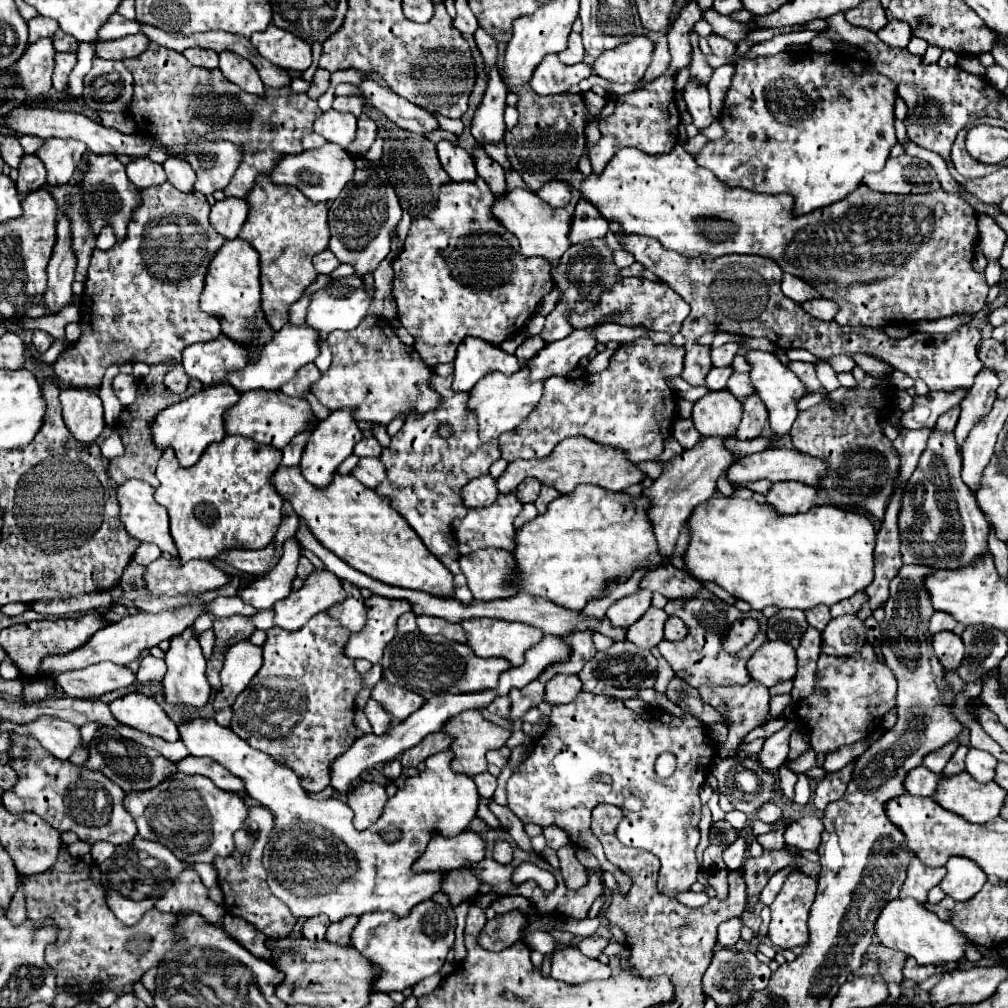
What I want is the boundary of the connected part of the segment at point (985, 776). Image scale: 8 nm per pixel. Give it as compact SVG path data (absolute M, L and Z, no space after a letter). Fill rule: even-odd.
M975 748L967 752L965 768L977 782L991 782L995 778L995 766L997 766L997 760L989 752L975 750Z

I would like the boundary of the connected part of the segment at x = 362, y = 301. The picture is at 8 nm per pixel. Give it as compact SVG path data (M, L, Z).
M353 274L341 280L339 296L331 292L331 288L323 288L313 294L307 324L317 328L325 338L333 330L353 330L367 316L373 294L365 288L363 278Z

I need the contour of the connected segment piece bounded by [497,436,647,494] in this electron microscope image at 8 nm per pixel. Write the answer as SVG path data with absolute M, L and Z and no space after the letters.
M573 436L565 438L557 444L557 448L545 456L545 458L533 458L533 460L515 460L509 464L509 468L503 472L503 476L497 478L497 488L503 494L513 492L525 478L537 478L541 484L555 486L561 494L569 494L579 484L595 484L611 492L623 492L625 488L639 484L647 478L645 472L641 472L629 458L627 452L621 448L601 446L585 436Z

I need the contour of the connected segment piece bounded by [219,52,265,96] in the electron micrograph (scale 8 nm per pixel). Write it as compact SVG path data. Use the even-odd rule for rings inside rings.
M221 52L219 54L219 68L221 68L223 76L229 82L237 84L241 90L245 90L249 94L263 96L265 88L263 88L259 74L253 68L253 64L249 60L245 60L243 56L237 56L233 52Z

